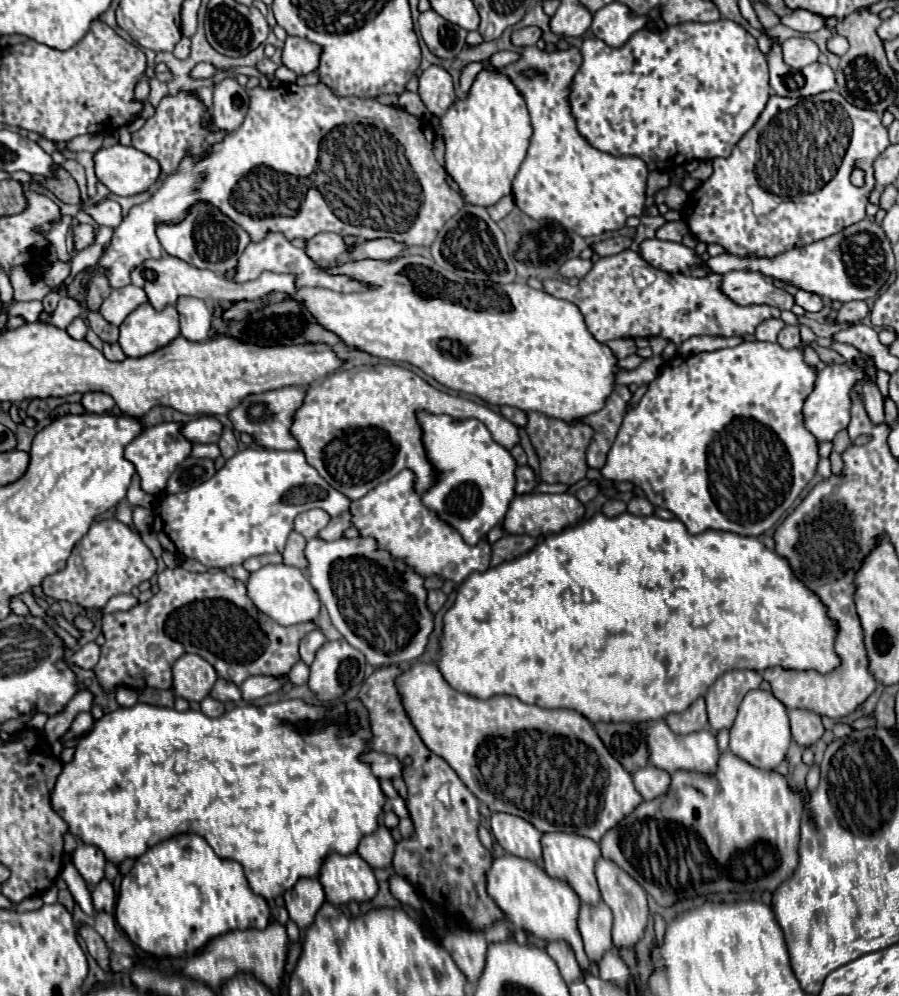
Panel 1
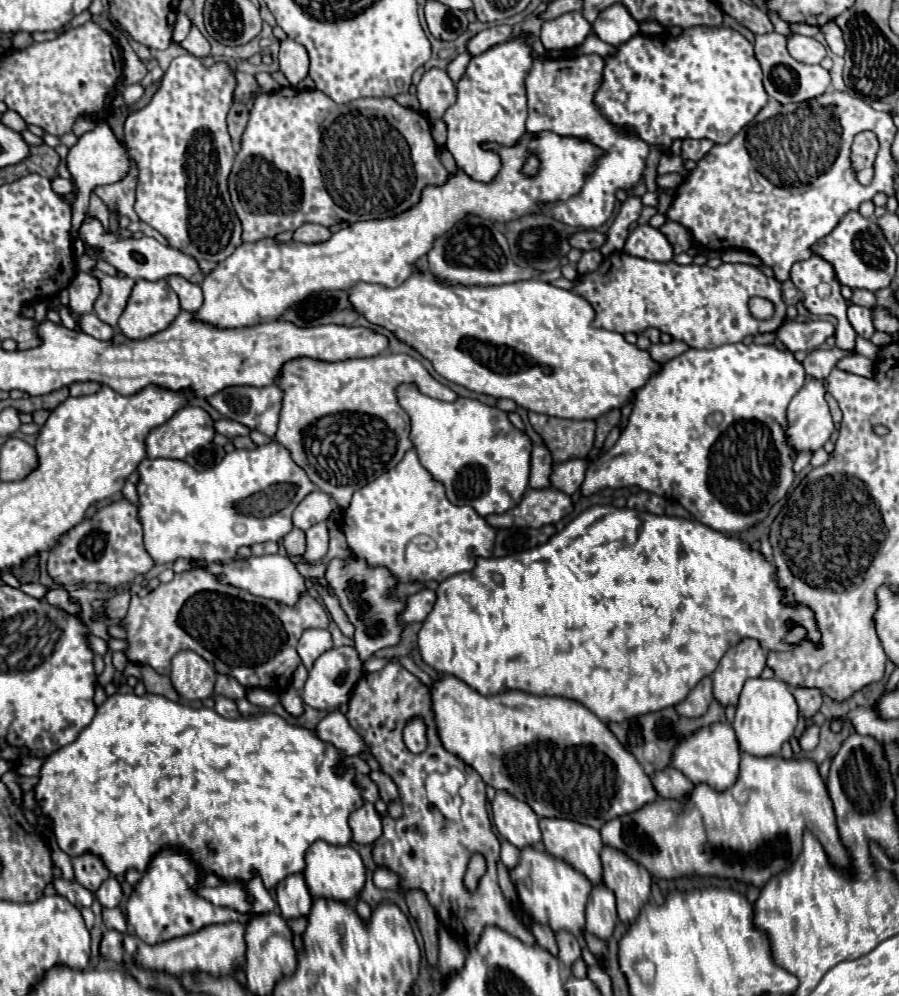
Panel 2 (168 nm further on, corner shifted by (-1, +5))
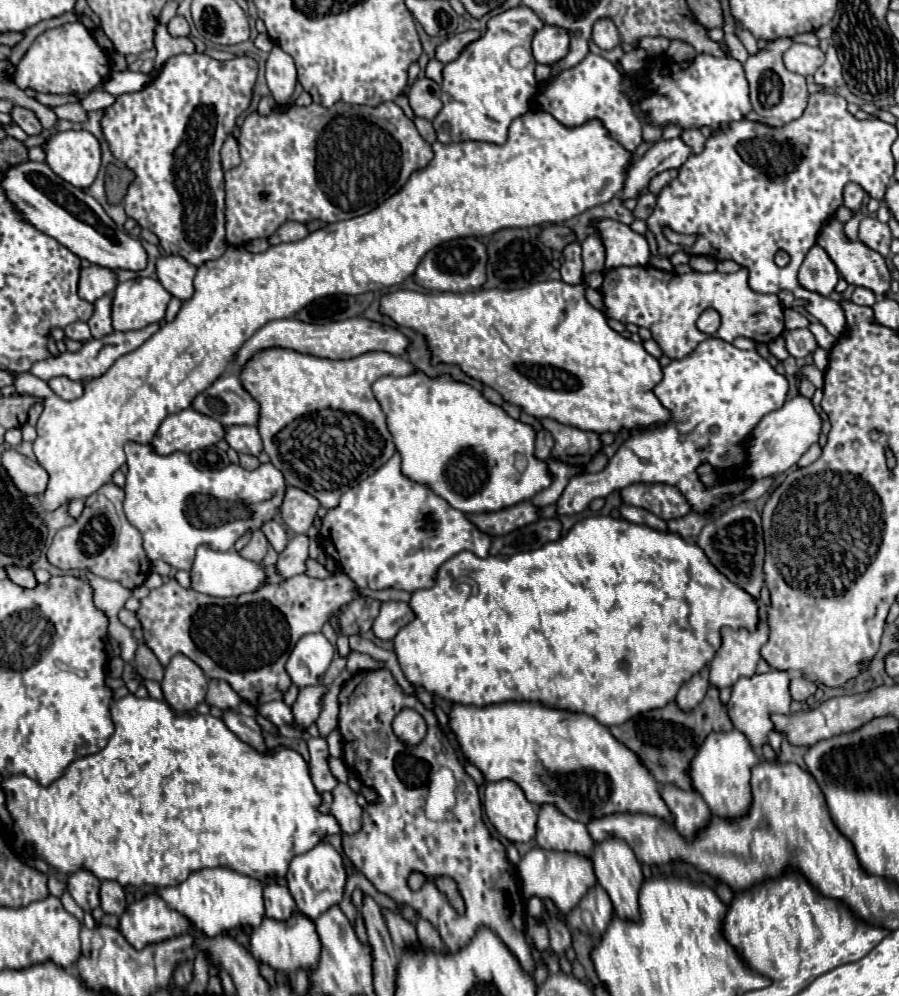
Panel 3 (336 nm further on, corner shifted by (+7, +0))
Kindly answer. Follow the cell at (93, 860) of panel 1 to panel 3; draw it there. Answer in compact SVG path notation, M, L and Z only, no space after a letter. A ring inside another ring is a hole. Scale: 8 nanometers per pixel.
M77 870L67 876L67 890L85 912L91 912L99 906L99 886L101 880L89 870Z

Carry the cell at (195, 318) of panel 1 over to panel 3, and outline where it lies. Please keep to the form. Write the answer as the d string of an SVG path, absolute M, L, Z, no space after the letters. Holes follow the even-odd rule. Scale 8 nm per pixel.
M165 256L157 262L157 276L163 288L179 298L181 302L187 302L193 296L193 276L197 268L191 266L181 256Z

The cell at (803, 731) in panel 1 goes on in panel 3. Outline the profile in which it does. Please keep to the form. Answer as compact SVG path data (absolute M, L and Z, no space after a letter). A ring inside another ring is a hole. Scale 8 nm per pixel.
M793 674L789 690L791 690L791 698L795 702L805 702L811 694L815 694L817 686L813 684L813 680L809 680L809 678L801 676L801 674Z

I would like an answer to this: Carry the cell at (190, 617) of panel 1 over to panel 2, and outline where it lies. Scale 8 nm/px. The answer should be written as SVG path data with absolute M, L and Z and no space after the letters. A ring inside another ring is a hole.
M195 567L191 571L175 575L175 579L169 583L161 583L157 589L153 589L145 597L133 595L129 613L123 619L123 625L127 629L129 649L125 651L125 655L129 661L135 661L139 665L149 663L157 673L169 675L173 655L183 649L191 649L199 653L217 673L235 677L245 689L261 687L281 695L285 687L291 683L293 671L301 663L295 651L301 633L313 627L325 629L329 625L329 617L325 607L307 591L305 595L301 595L301 599L293 607L281 607L281 603L273 603L273 599L261 599L243 589L223 585L203 567Z

